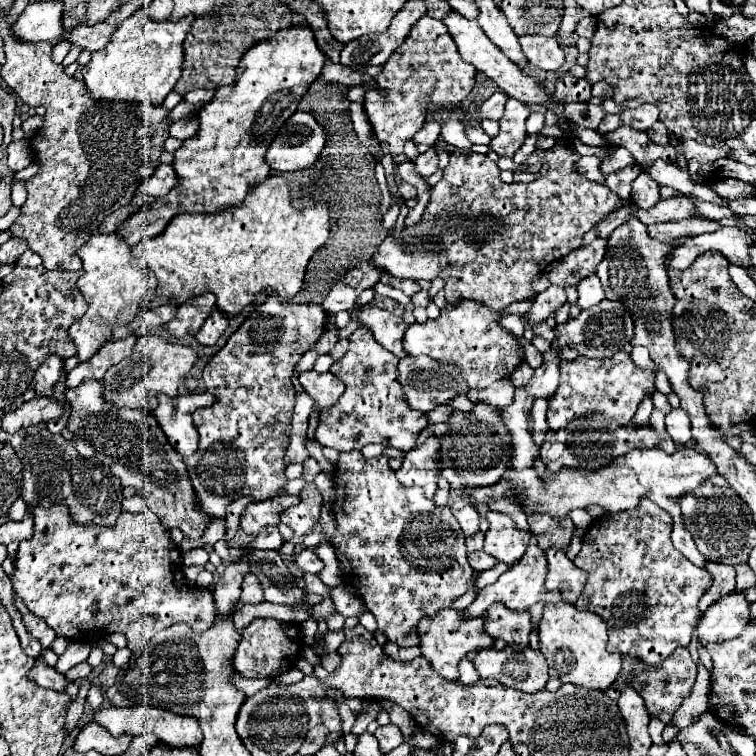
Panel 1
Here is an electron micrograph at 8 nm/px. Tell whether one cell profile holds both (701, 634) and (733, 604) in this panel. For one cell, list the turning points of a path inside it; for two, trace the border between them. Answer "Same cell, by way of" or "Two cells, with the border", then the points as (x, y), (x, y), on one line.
Same cell, by way of (714, 631)

